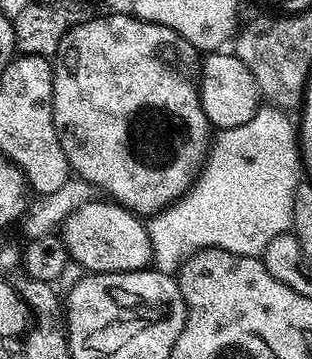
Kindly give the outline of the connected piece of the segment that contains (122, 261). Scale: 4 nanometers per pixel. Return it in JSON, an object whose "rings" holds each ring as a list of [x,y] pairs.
{"rings":[[[102,198],[74,210],[61,223],[60,237],[69,252],[69,259],[86,268],[82,270],[87,273],[136,272],[145,269],[152,260],[147,225],[130,209]]]}

